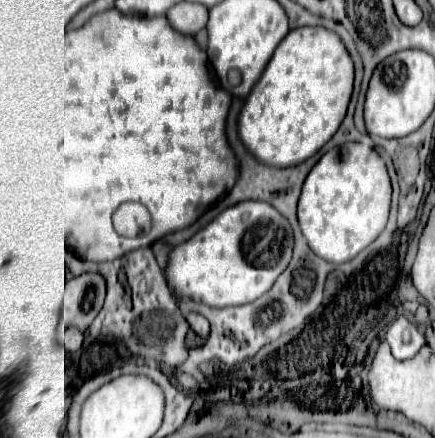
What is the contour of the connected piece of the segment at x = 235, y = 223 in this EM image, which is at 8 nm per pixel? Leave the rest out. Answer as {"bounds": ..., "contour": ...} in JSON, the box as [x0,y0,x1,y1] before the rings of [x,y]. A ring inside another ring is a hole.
{"bounds":[167,201,293,307],"contour":[[[241,201],[219,213],[207,227],[169,253],[167,283],[179,297],[191,297],[209,307],[245,305],[267,293],[287,269],[293,255],[289,221],[265,201]]]}

